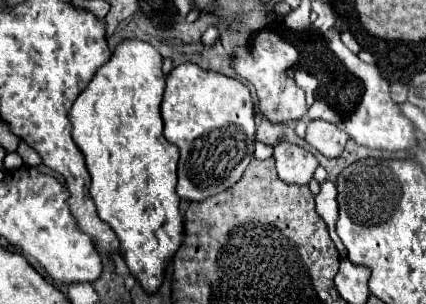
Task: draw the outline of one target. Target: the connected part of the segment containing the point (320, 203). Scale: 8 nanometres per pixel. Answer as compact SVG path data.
M331 181L321 183L321 191L315 195L315 211L325 221L329 237L333 239L335 247L339 249L339 255L347 257L345 245L341 243L341 239L335 233L335 221L337 221L337 189L335 189L335 183L331 183Z

